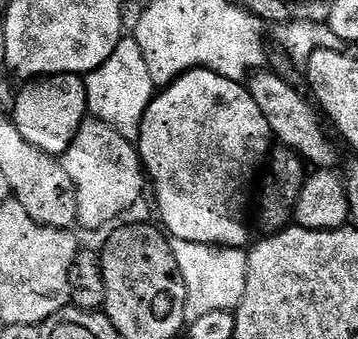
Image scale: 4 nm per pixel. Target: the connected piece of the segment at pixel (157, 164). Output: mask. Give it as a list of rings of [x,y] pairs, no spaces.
[[[192,69],[189,73],[183,73],[177,81],[171,81],[170,84],[163,86],[146,107],[138,140],[138,152],[141,161],[144,162],[147,176],[151,180],[152,177],[156,180],[156,205],[160,208],[161,219],[164,220],[163,228],[177,241],[218,245],[225,249],[244,249],[249,244],[248,225],[244,222],[244,192],[247,191],[252,176],[259,169],[261,172],[265,168],[273,148],[274,138],[270,131],[270,123],[266,123],[266,115],[262,115],[258,103],[254,103],[254,95],[250,95],[247,84],[231,81],[209,69]]]

